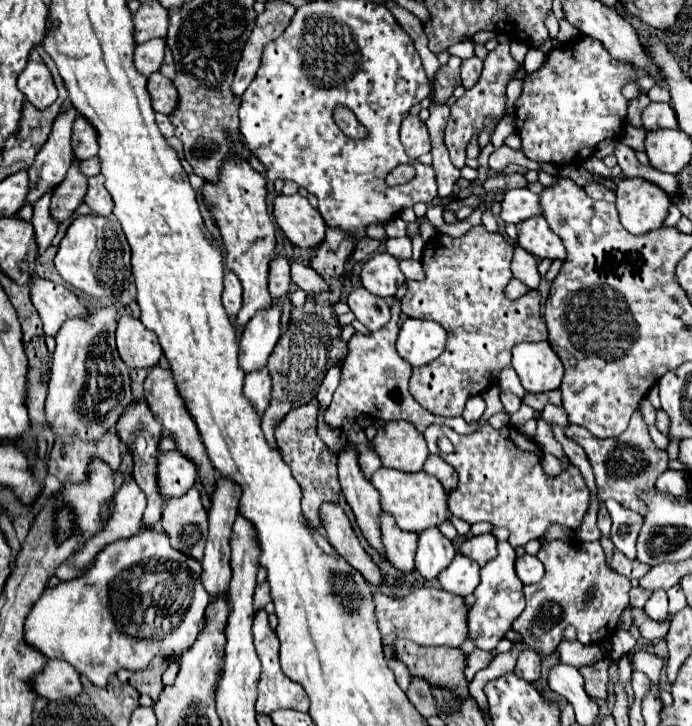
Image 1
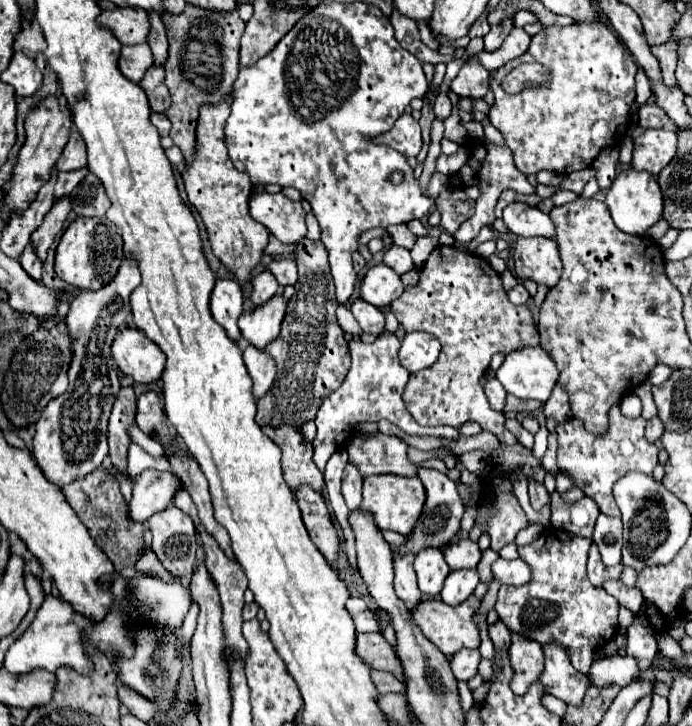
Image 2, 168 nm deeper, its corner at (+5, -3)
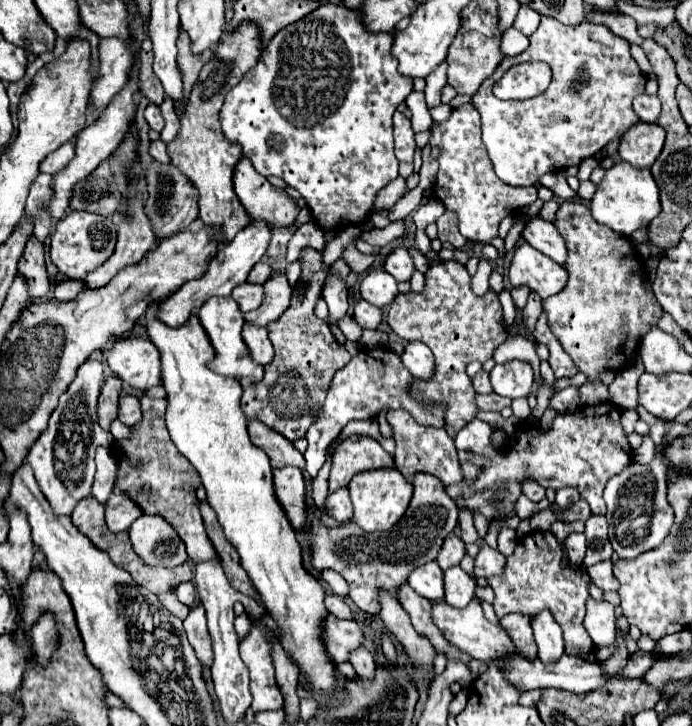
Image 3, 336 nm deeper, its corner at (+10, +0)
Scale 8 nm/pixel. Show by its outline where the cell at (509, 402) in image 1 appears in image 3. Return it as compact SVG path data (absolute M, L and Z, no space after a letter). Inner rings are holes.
M480 370L474 378L472 378L472 384L474 384L474 390L478 394L490 394L492 392L492 384L490 384L490 378L488 378L488 372Z

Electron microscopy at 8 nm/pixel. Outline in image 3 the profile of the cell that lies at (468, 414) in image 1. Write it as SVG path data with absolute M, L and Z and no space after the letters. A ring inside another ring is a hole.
M610 402L580 406L576 412L558 414L546 434L534 432L534 428L528 428L528 422L524 422L508 440L504 454L502 450L494 450L490 446L490 424L482 420L468 422L458 432L454 442L456 448L474 450L486 456L488 462L472 486L462 482L446 486L446 490L458 506L466 506L470 508L470 512L480 510L488 520L514 514L514 502L520 496L520 482L528 474L534 476L544 488L578 488L580 496L590 504L594 514L606 514L606 504L602 498L606 482L634 462L634 448L630 446L628 436L622 428L620 408Z

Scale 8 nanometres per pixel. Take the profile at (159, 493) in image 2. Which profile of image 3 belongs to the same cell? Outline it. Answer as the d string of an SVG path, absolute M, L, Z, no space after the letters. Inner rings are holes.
M122 492L112 494L106 502L106 524L112 532L128 530L138 516L142 516L142 508Z

